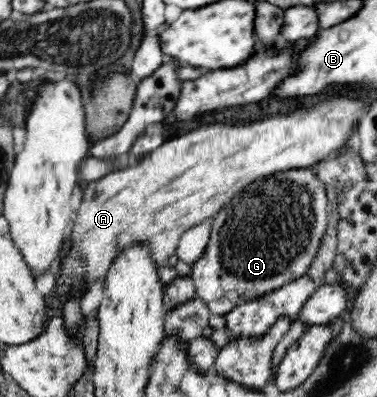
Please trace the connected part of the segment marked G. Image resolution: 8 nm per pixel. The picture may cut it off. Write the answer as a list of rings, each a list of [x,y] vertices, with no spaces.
[[[311,169],[279,172],[254,181],[238,191],[232,201],[221,208],[209,222],[209,242],[202,257],[191,265],[195,293],[206,303],[211,315],[225,316],[242,303],[252,301],[269,291],[306,274],[322,243],[328,223],[328,197],[325,187]]]

